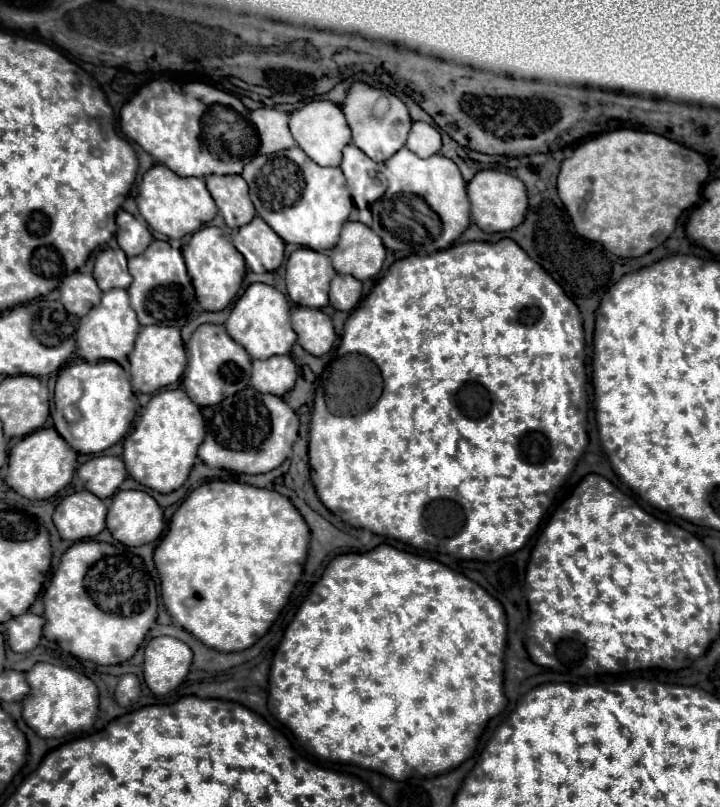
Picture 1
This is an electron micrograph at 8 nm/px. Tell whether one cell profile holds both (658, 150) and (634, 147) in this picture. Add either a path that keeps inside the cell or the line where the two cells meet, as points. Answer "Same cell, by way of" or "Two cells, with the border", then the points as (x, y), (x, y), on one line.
Same cell, by way of (646, 162)

